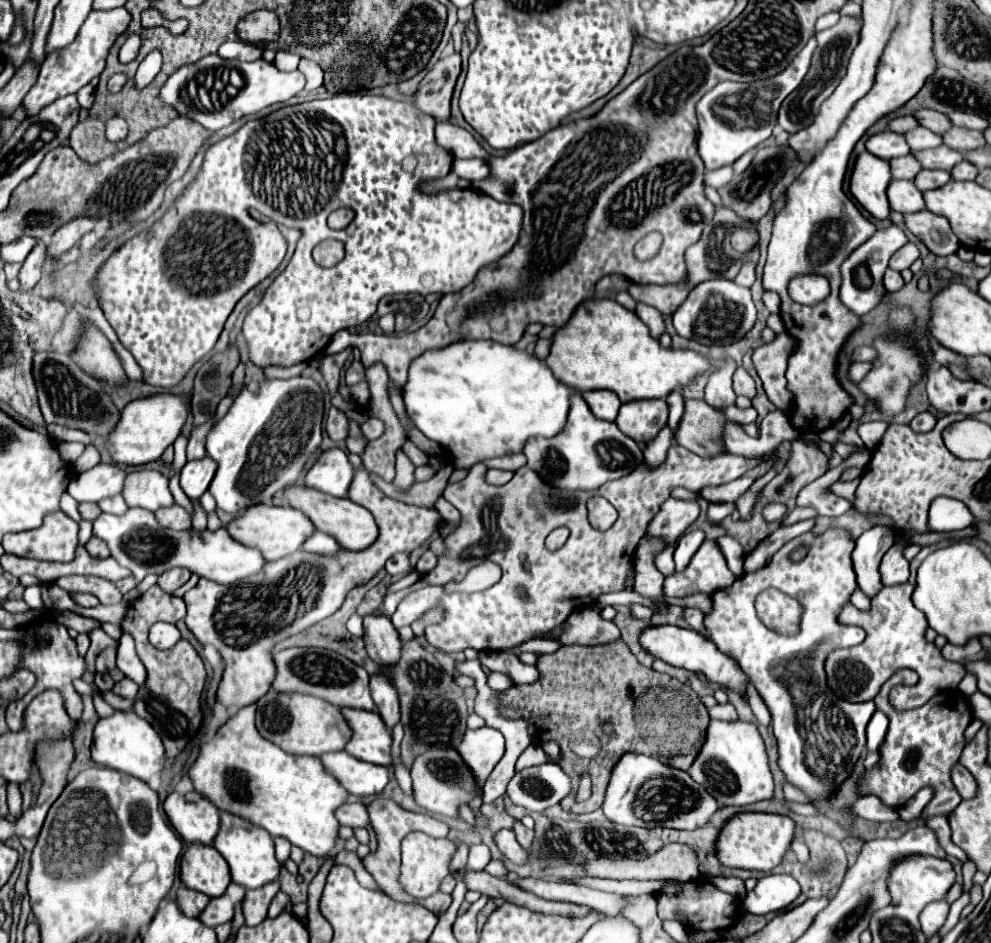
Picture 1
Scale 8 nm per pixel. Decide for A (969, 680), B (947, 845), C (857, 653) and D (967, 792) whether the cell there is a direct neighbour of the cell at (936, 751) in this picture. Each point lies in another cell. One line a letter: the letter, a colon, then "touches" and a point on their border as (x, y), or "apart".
A: touches (960, 694)
B: touches (934, 816)
C: touches (893, 674)
D: touches (952, 781)

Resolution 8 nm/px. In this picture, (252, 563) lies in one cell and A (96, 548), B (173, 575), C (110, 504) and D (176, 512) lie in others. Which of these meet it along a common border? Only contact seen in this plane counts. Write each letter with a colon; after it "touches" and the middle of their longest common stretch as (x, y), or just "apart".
A: touches (104, 542)
B: touches (177, 567)
C: touches (115, 514)
D: touches (167, 526)

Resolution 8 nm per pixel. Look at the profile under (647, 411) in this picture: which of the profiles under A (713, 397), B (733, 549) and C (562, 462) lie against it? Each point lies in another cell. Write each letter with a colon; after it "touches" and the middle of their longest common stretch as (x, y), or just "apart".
A: apart
B: apart
C: touches (625, 434)

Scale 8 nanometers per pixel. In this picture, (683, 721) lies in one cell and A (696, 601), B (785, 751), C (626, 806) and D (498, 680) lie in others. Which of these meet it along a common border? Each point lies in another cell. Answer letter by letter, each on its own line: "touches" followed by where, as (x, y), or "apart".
A: apart
B: apart
C: touches (641, 753)
D: touches (506, 689)

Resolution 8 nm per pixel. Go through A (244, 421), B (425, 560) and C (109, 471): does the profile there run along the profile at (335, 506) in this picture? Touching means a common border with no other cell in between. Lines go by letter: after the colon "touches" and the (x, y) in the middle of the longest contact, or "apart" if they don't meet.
A: touches (290, 485)
B: apart
C: apart

